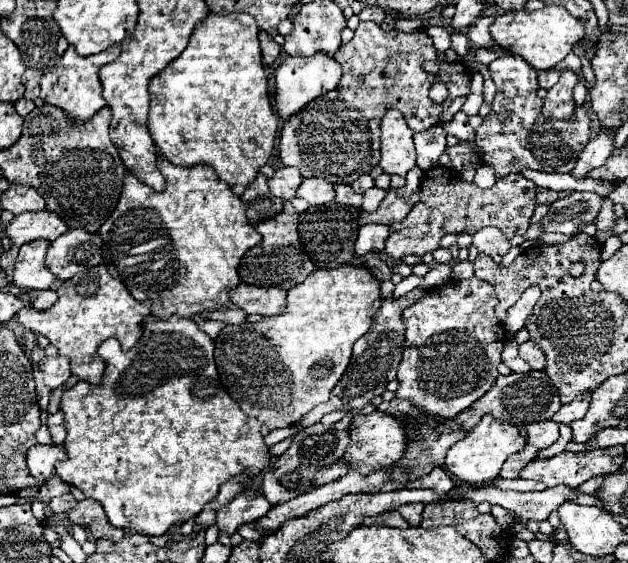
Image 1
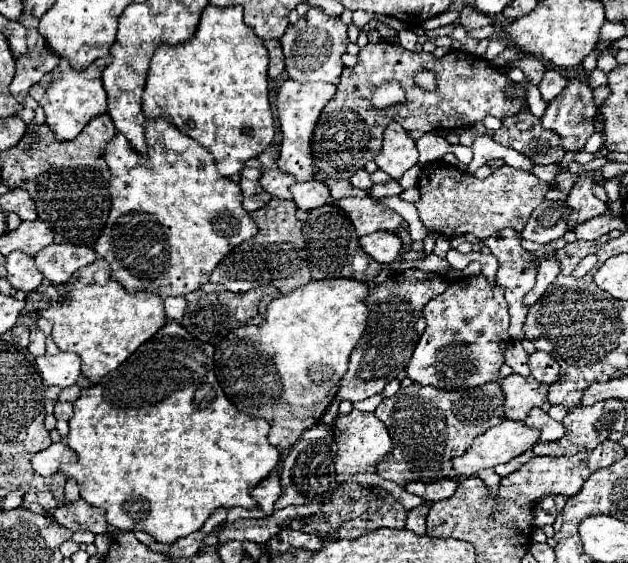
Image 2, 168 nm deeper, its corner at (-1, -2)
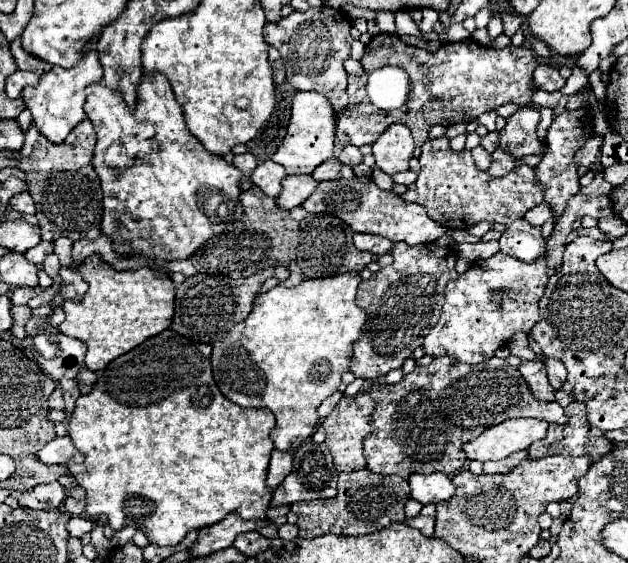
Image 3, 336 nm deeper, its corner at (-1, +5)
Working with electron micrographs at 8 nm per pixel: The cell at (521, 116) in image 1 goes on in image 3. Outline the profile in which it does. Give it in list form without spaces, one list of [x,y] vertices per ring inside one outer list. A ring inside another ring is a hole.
[[[521,108],[507,118],[505,128],[499,132],[499,148],[523,158],[529,154],[545,154],[545,144],[537,136],[541,116],[535,108]]]

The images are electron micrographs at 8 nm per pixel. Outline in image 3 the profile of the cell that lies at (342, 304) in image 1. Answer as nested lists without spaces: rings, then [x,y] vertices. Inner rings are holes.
[[[339,274],[327,278],[303,280],[293,288],[275,286],[267,294],[255,298],[249,318],[237,324],[227,340],[213,344],[211,364],[213,378],[221,388],[223,396],[239,406],[265,406],[275,414],[275,428],[271,430],[271,440],[277,450],[295,450],[303,440],[307,440],[315,426],[321,422],[317,416],[317,406],[339,390],[341,376],[349,370],[349,358],[353,354],[351,344],[359,338],[361,326],[367,320],[363,308],[357,306],[357,286],[361,284],[359,274]]]

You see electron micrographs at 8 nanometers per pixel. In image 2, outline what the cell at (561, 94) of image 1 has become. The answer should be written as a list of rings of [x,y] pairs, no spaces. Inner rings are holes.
[[[571,79],[569,85],[563,89],[561,97],[553,99],[549,105],[547,105],[547,111],[541,119],[541,125],[549,131],[553,131],[555,135],[559,135],[561,139],[561,147],[567,151],[567,153],[577,153],[585,147],[587,139],[593,135],[595,131],[595,115],[597,115],[597,107],[593,103],[593,95],[591,95],[591,87],[577,81],[577,79]]]

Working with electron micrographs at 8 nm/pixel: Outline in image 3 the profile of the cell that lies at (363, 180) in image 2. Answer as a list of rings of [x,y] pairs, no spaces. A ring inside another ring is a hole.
[[[345,146],[345,150],[341,152],[339,160],[341,160],[343,164],[347,164],[347,166],[355,168],[357,164],[361,164],[361,162],[363,162],[363,154],[361,154],[361,152],[359,152],[359,148],[355,148],[355,146]]]

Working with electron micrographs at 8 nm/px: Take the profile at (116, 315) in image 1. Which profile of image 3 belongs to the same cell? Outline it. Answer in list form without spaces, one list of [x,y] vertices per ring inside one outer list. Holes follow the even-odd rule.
[[[97,254],[85,258],[79,268],[89,284],[89,290],[81,302],[63,302],[63,312],[67,318],[59,324],[59,330],[87,344],[85,366],[89,370],[103,370],[117,356],[169,328],[176,289],[167,276],[155,276],[155,272],[149,268],[117,272]]]

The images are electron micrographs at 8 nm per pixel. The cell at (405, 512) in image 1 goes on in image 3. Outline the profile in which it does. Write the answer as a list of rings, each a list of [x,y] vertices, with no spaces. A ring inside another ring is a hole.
[[[435,504],[423,506],[423,510],[419,512],[419,516],[407,520],[407,524],[411,528],[417,528],[421,534],[425,536],[433,536],[433,526],[435,526]]]

